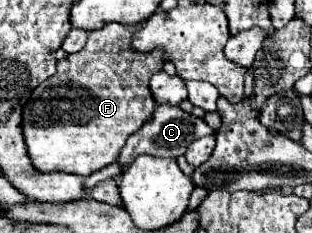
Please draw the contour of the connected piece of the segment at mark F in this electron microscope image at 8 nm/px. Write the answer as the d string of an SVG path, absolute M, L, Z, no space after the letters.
M109 23L105 29L91 31L87 45L81 51L59 59L57 73L33 91L33 101L29 101L23 109L23 133L29 157L39 171L65 171L87 177L93 171L113 163L119 157L127 137L139 131L143 123L151 121L157 103L149 89L149 79L153 73L163 71L163 49L153 49L149 53L135 51L131 41L139 29L141 25L127 27Z

